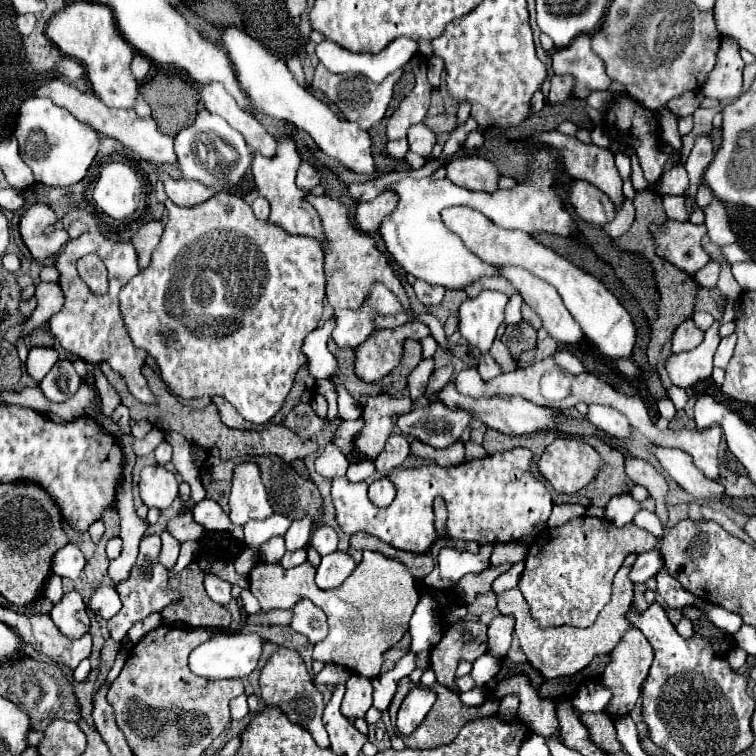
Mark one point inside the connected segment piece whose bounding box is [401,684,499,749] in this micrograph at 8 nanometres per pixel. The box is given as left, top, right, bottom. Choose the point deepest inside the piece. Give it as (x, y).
(440, 727)

